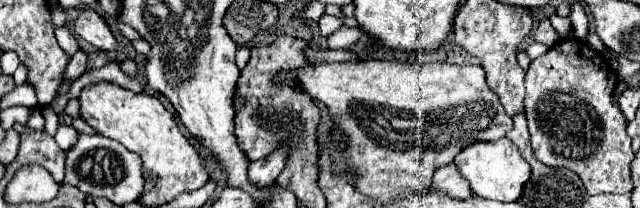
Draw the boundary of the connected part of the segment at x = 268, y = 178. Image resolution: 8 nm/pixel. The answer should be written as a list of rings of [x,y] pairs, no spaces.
[[[282,145],[274,153],[270,153],[266,159],[250,163],[250,181],[258,183],[258,187],[274,185],[276,177],[286,167],[286,159],[288,159],[288,149],[286,145]]]

